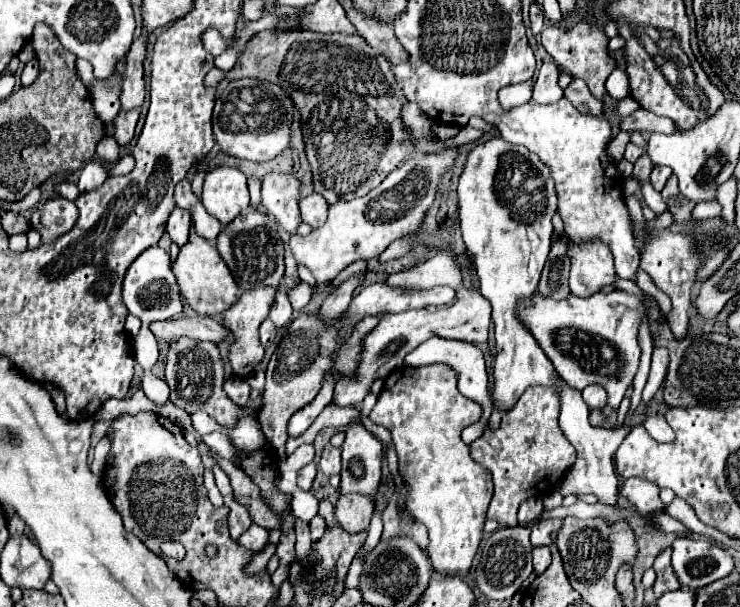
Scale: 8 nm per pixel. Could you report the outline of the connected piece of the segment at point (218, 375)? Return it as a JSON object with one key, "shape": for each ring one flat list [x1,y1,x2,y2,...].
{"shape":[[180,338,178,342,170,344,168,352,168,364,166,364,166,384,170,386,170,402,188,414,196,410,204,410,210,418,214,418,220,426,234,428,236,422,244,416,258,418,256,408,238,406,234,404,222,390,224,384,224,372,222,372,222,360,218,346,212,342,198,342,190,338]]}

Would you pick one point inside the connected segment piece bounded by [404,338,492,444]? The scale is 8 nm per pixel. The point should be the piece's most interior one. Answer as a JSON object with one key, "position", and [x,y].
{"position":[466,360]}

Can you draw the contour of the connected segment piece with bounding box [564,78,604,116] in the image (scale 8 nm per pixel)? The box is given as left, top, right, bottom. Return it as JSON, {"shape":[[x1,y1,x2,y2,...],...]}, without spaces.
{"shape":[[572,78,572,82,566,86,564,90,564,96,578,108,582,110,584,114,602,114,602,102,590,94,586,82,582,78]]}

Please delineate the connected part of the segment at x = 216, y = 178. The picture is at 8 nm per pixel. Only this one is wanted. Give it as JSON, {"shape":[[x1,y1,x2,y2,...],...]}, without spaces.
{"shape":[[218,166,206,174,202,204,224,226,248,208,250,196,246,176,238,168]]}

